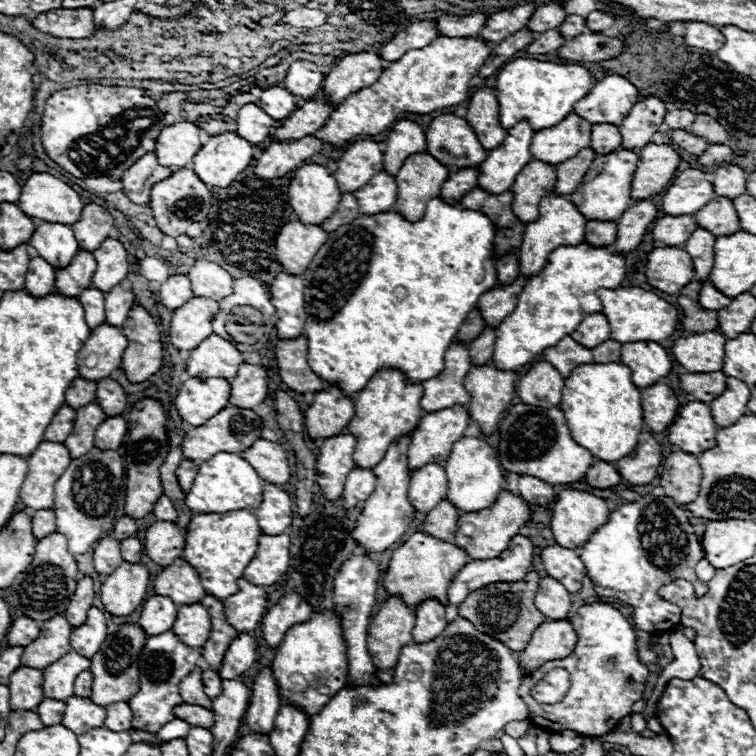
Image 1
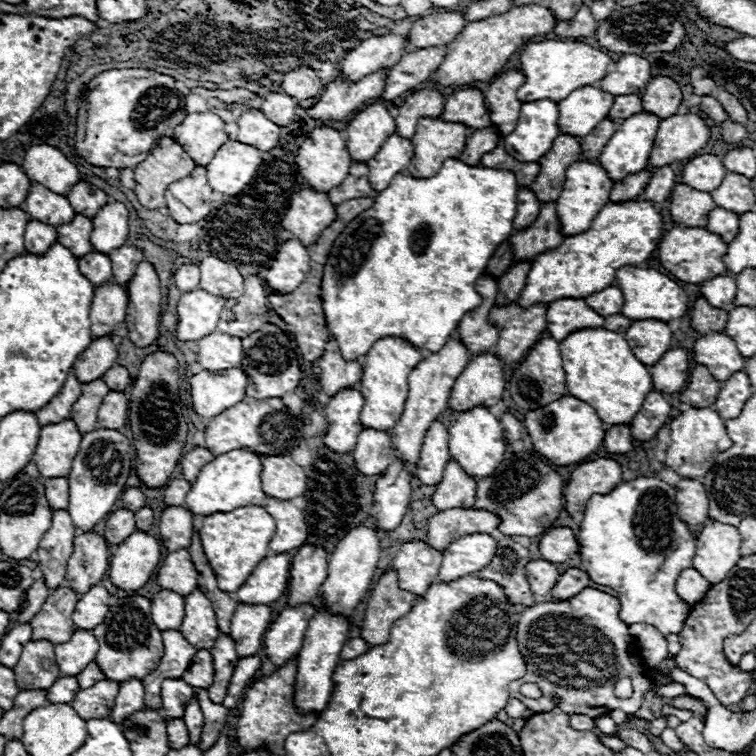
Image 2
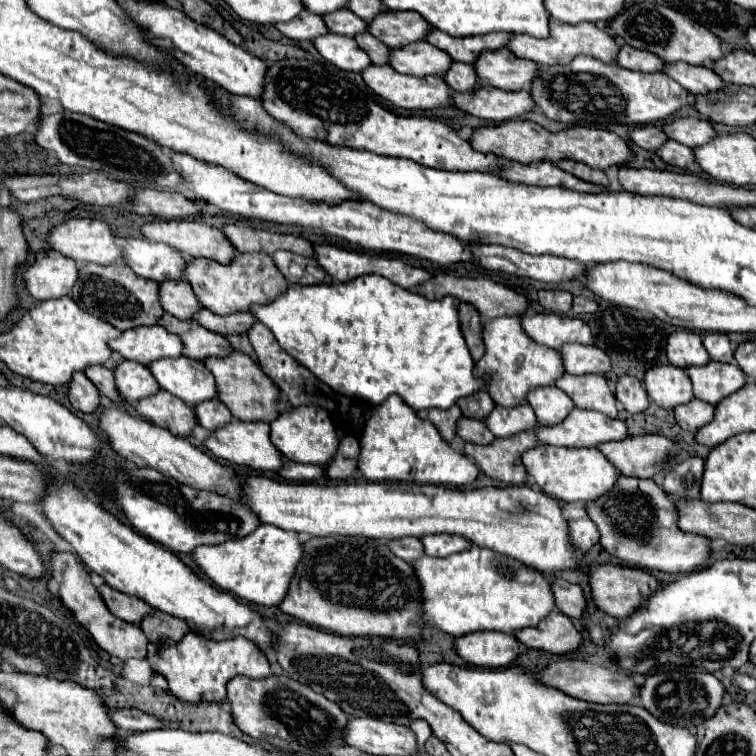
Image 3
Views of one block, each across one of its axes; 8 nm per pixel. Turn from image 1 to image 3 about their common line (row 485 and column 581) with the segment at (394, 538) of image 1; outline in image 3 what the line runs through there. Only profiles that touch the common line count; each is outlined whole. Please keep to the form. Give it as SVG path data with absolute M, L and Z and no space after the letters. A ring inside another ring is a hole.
M564 374L560 380L556 380L556 386L572 398L576 408L598 410L610 418L618 416L616 396L608 388L604 376L598 376L598 374L586 374L586 376Z

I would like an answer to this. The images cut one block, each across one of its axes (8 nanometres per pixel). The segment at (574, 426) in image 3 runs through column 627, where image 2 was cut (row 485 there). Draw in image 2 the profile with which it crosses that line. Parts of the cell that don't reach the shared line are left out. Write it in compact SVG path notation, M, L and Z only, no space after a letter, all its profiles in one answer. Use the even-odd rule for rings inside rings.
M434 422L422 440L414 476L426 486L438 486L448 462L450 462L448 430L440 422Z

